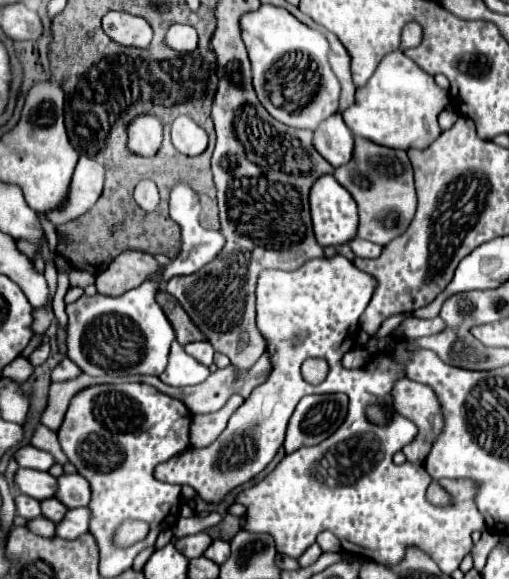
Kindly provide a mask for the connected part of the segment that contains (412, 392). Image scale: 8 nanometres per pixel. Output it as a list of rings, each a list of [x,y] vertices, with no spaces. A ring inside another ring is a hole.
[[[407,377],[399,379],[395,383],[393,391],[393,409],[413,421],[419,429],[419,435],[413,443],[403,447],[403,453],[407,455],[407,461],[421,465],[431,449],[431,443],[435,441],[435,435],[441,433],[443,427],[443,417],[441,417],[441,407],[437,397],[433,395],[431,387],[415,383]]]

